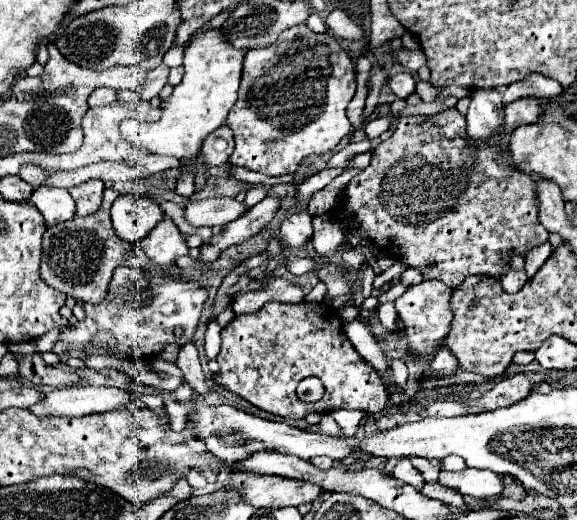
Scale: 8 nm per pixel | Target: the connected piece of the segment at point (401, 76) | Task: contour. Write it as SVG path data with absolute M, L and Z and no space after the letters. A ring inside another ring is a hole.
M406 71L404 73L396 73L394 77L390 77L386 81L386 85L388 85L388 91L394 93L396 97L400 97L400 99L408 97L414 91L414 87L416 87L414 77L410 73L406 73Z

